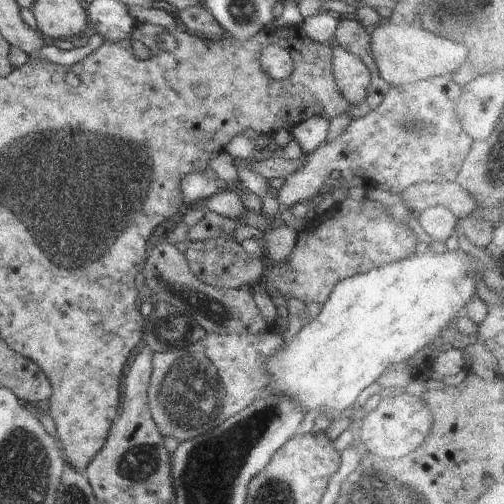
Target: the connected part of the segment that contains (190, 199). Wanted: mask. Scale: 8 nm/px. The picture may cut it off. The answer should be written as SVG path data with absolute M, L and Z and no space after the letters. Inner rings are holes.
M199 169L198 172L188 173L179 184L179 192L183 196L184 204L196 204L198 200L204 200L217 192L218 188L226 188L226 185L211 169Z

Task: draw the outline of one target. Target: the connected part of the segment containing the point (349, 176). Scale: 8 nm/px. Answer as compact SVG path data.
M440 75L413 84L392 85L390 91L380 99L377 108L360 117L355 117L350 125L335 141L324 143L313 150L305 163L284 179L277 192L281 208L290 208L294 216L304 219L313 209L308 200L319 191L329 187L329 175L340 172L341 183L349 188L374 188L397 194L408 186L422 183L453 182L458 178L462 164L466 160L474 142L461 128L460 118L456 116L456 104L462 96L462 88L451 75Z

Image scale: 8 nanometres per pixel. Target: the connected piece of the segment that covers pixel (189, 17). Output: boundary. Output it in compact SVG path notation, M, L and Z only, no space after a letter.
M202 3L178 11L177 16L179 25L186 26L194 34L200 34L206 38L224 36L223 28Z

